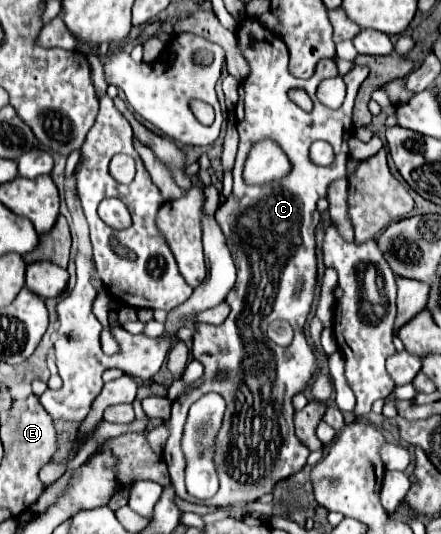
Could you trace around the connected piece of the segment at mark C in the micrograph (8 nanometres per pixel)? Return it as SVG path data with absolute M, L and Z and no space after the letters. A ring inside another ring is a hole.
M246 19L240 23L238 27L238 47L242 49L246 61L250 63L250 75L246 81L240 83L240 101L236 105L236 119L238 119L238 133L240 133L240 147L238 147L238 155L236 155L236 163L234 163L234 191L230 193L230 197L224 201L224 205L220 205L220 209L216 211L216 221L222 227L226 241L228 241L228 249L232 251L236 269L238 269L238 279L234 289L228 293L226 301L230 305L230 315L226 317L226 321L222 325L198 325L196 327L196 335L194 335L194 345L192 345L192 355L194 359L198 359L204 365L204 383L200 387L196 387L190 395L186 397L178 397L172 405L172 415L168 419L170 423L170 437L168 443L164 447L162 459L168 465L168 473L172 479L172 487L176 491L178 497L190 501L190 503L200 503L200 505L214 505L214 507L222 507L222 505L230 505L236 501L256 501L258 497L262 497L264 493L270 493L274 489L274 485L280 479L286 479L294 473L298 473L310 451L298 441L298 437L294 435L294 423L292 423L292 397L296 393L302 393L308 387L308 381L314 375L316 369L316 357L304 337L304 323L306 317L310 313L312 307L312 297L314 297L314 285L316 285L316 243L314 243L314 227L320 221L320 213L316 211L316 201L326 197L328 193L328 185L336 179L346 177L346 161L348 161L348 145L346 139L350 137L350 129L352 127L352 107L354 107L354 97L358 93L358 87L362 85L362 81L368 75L368 67L360 67L356 65L348 75L344 75L344 83L346 83L346 99L342 103L340 109L330 109L326 105L322 105L316 97L316 89L324 79L330 77L338 77L338 67L334 59L322 59L316 67L316 73L310 79L296 79L290 75L288 71L288 49L284 45L282 39L278 39L270 29L262 27L258 21L254 19ZM292 87L300 87L304 91L308 91L308 95L314 101L314 109L310 113L302 111L296 103L292 103L288 99L288 89ZM260 139L274 139L290 157L292 161L292 171L286 179L278 181L278 183L270 183L264 187L250 187L244 183L242 173L244 161L248 155L250 145L254 145ZM316 141L328 141L334 147L336 159L330 167L318 167L310 161L310 145ZM274 319L286 319L292 327L294 327L294 341L288 347L278 347L274 341L268 339L266 335L266 327L268 323L272 323ZM218 369L226 369L228 377L224 381L216 381L212 377L214 371ZM216 391L226 399L226 417L224 417L224 425L218 433L218 451L216 451L216 467L218 467L218 475L220 475L220 489L214 495L214 499L208 501L200 501L194 499L192 495L188 495L186 487L184 487L184 455L180 449L180 439L182 439L182 429L186 423L186 415L188 415L188 407L198 401L202 395Z

